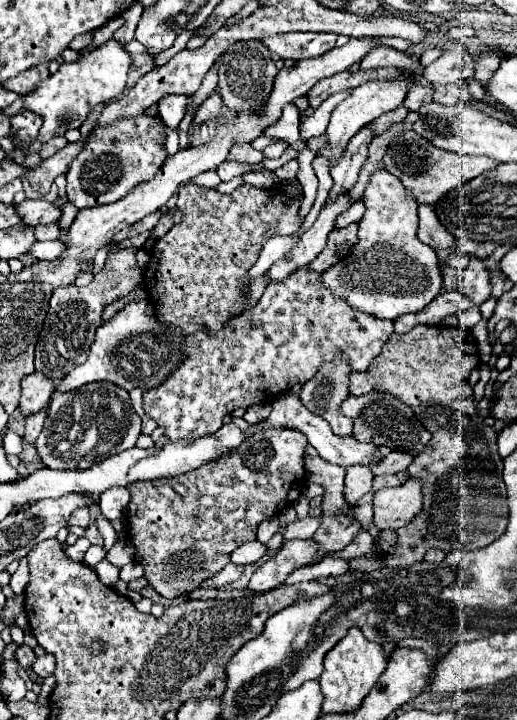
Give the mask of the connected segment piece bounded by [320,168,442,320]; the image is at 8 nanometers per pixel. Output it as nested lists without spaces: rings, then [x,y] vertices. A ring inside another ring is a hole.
[[[376,172],[364,192],[366,214],[358,222],[358,242],[346,260],[328,268],[320,276],[334,296],[346,300],[350,308],[378,316],[382,320],[396,320],[402,314],[424,310],[442,290],[442,274],[438,268],[436,252],[416,238],[418,216],[416,200],[410,198],[406,188],[390,172]]]

